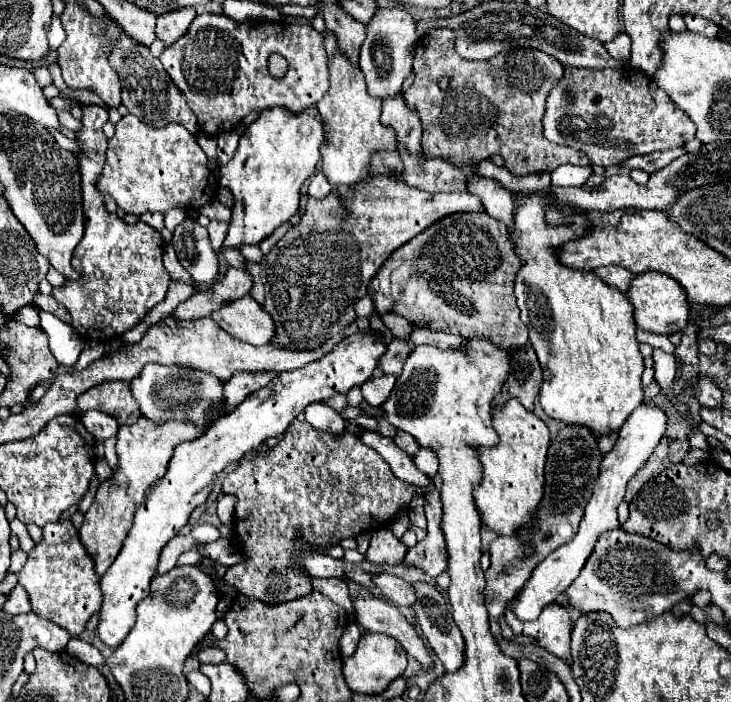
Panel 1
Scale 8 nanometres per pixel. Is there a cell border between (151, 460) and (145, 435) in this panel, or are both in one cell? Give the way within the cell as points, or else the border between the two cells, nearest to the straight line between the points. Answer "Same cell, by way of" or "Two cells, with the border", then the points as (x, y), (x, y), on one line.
Same cell, by way of (146, 446)

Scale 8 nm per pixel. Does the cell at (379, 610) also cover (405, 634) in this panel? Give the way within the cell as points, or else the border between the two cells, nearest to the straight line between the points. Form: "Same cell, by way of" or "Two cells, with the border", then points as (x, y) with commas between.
Same cell, by way of (393, 619)

